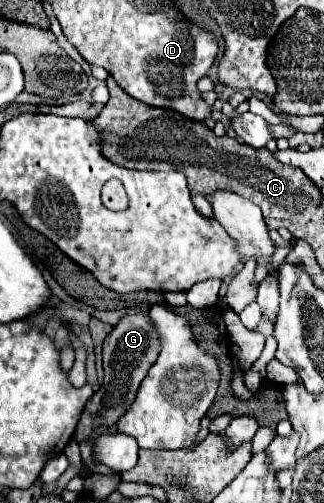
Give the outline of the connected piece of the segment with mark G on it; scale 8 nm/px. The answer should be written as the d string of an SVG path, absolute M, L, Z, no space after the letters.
M127 314L119 320L119 324L111 330L111 334L105 338L103 344L103 368L105 368L105 382L99 388L99 392L95 392L91 396L91 400L87 400L81 418L77 422L77 430L75 430L75 440L83 442L85 438L89 438L99 426L113 426L127 410L127 406L133 402L139 384L143 382L143 378L147 376L149 368L153 366L153 362L157 360L161 352L161 342L159 342L159 334L155 330L155 324L151 322L149 314Z

